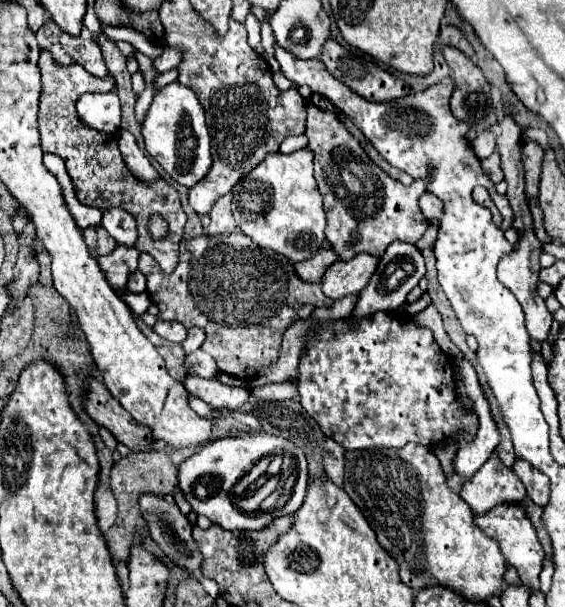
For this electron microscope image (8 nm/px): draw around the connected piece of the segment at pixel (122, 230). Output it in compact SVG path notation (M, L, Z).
M108 209L102 217L102 227L120 243L134 245L136 243L136 221L124 209Z

